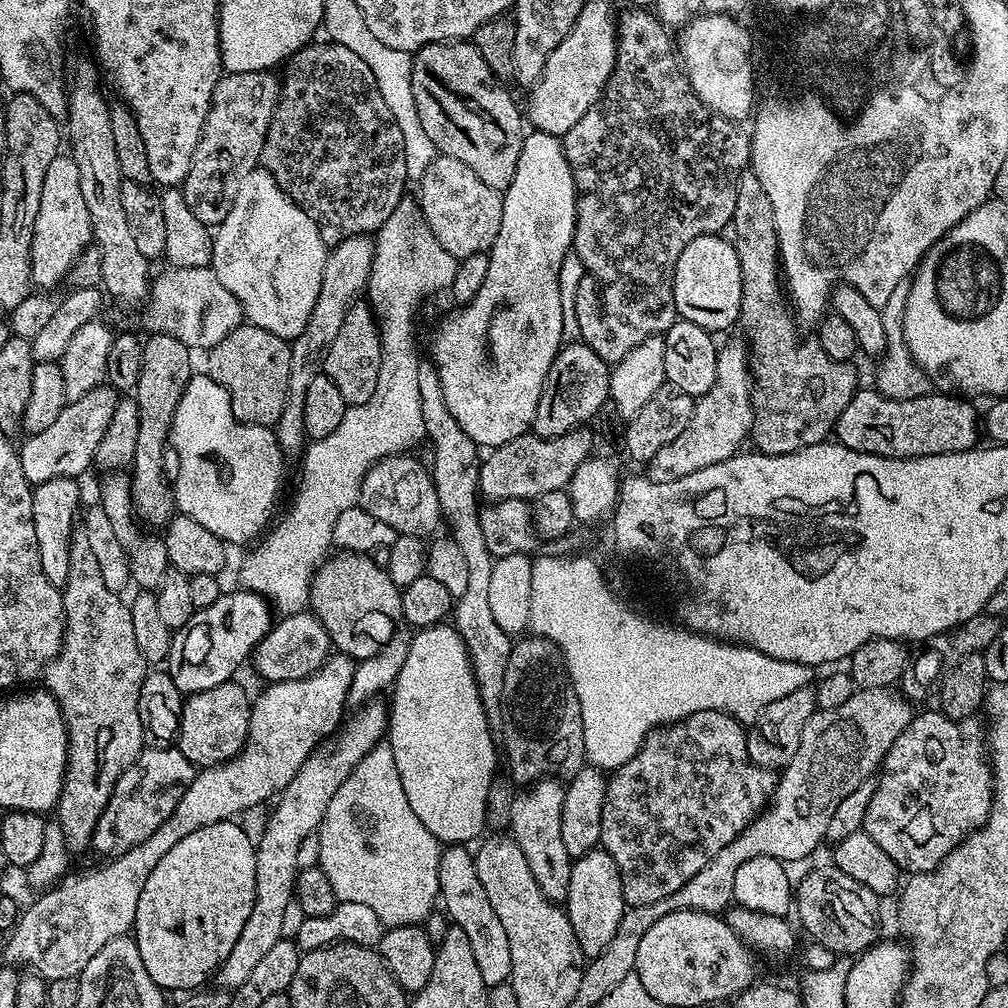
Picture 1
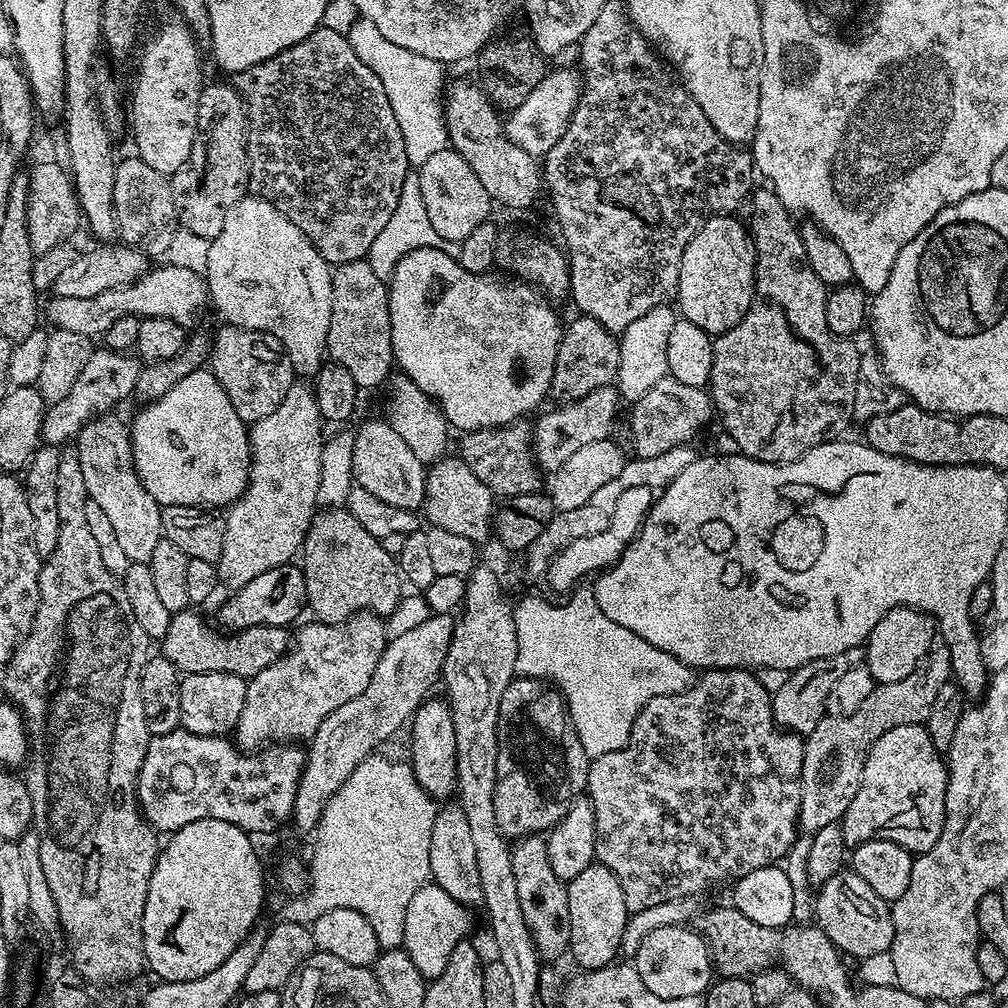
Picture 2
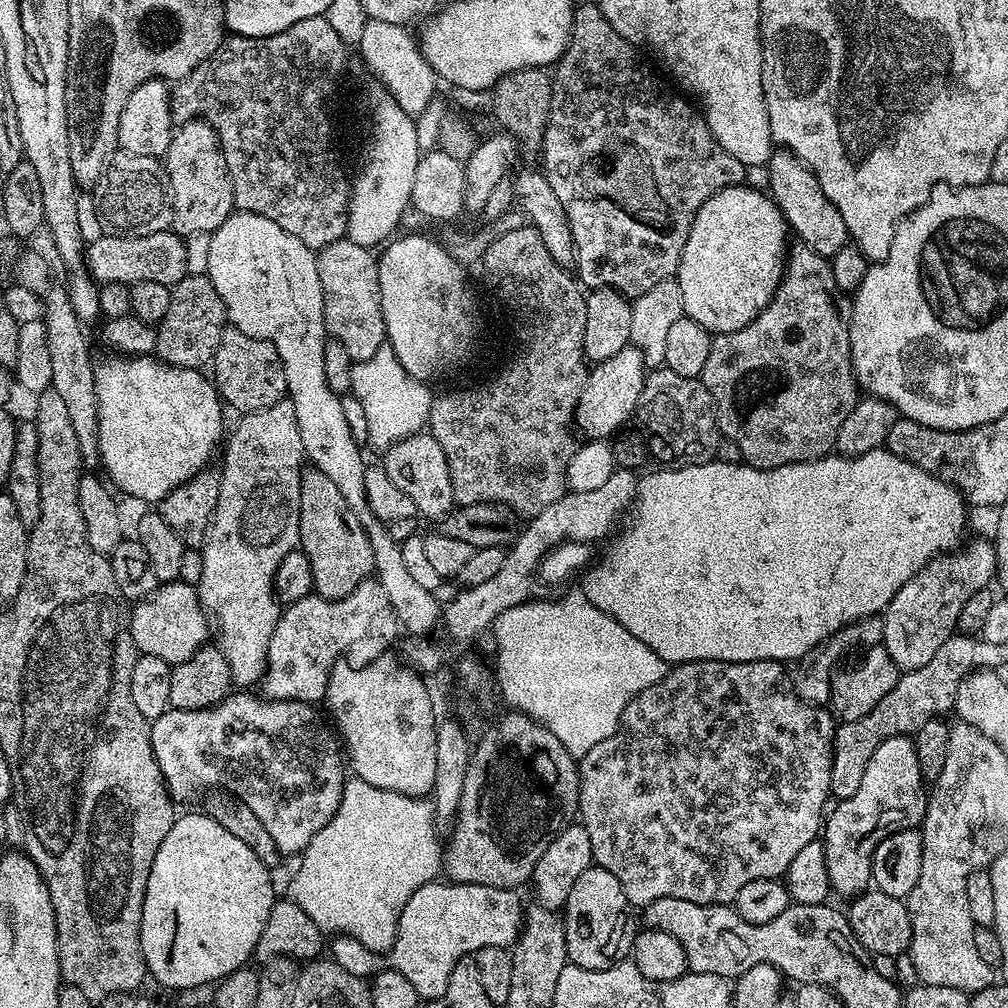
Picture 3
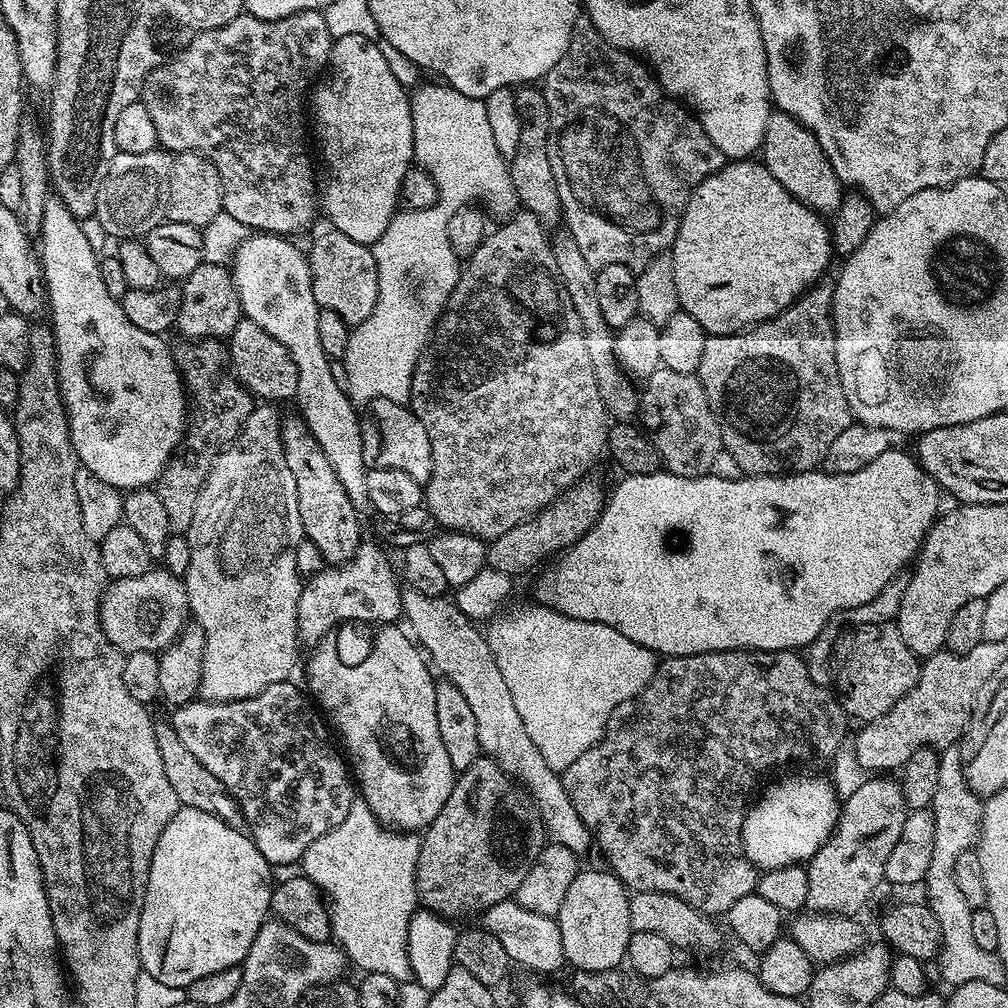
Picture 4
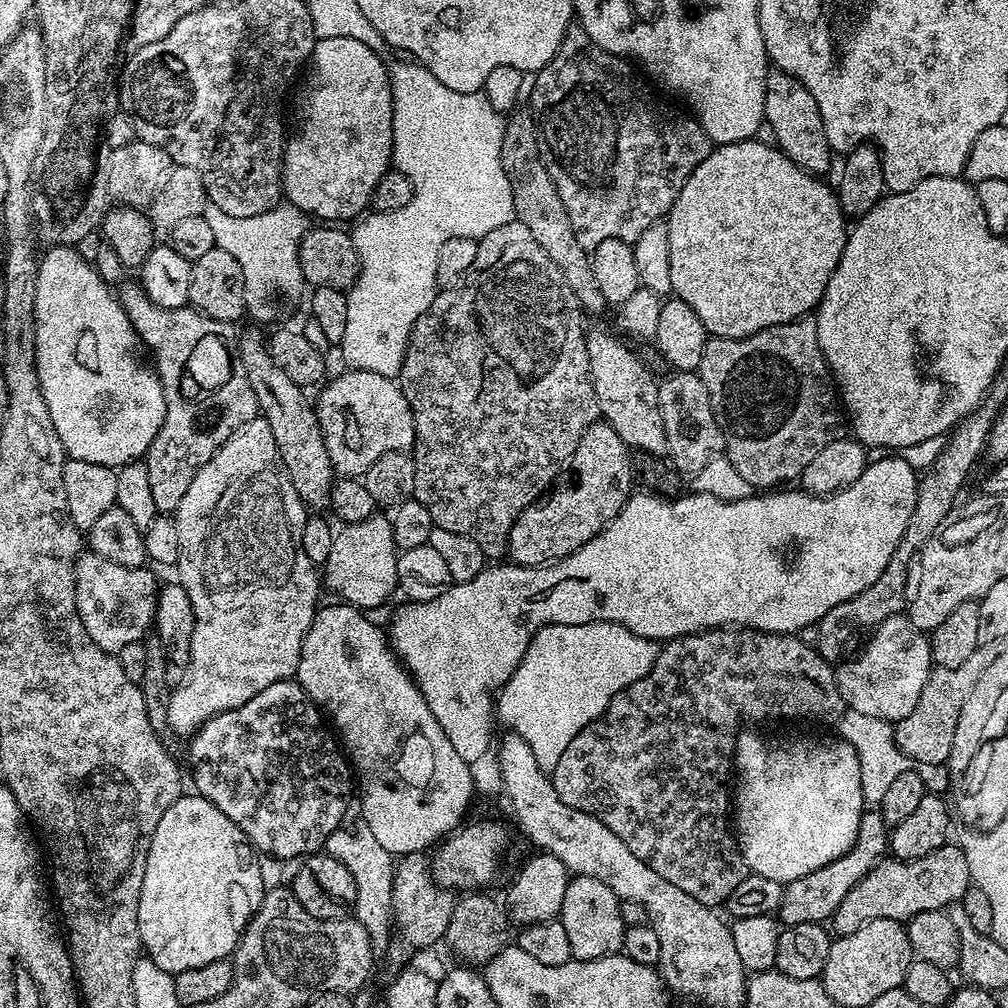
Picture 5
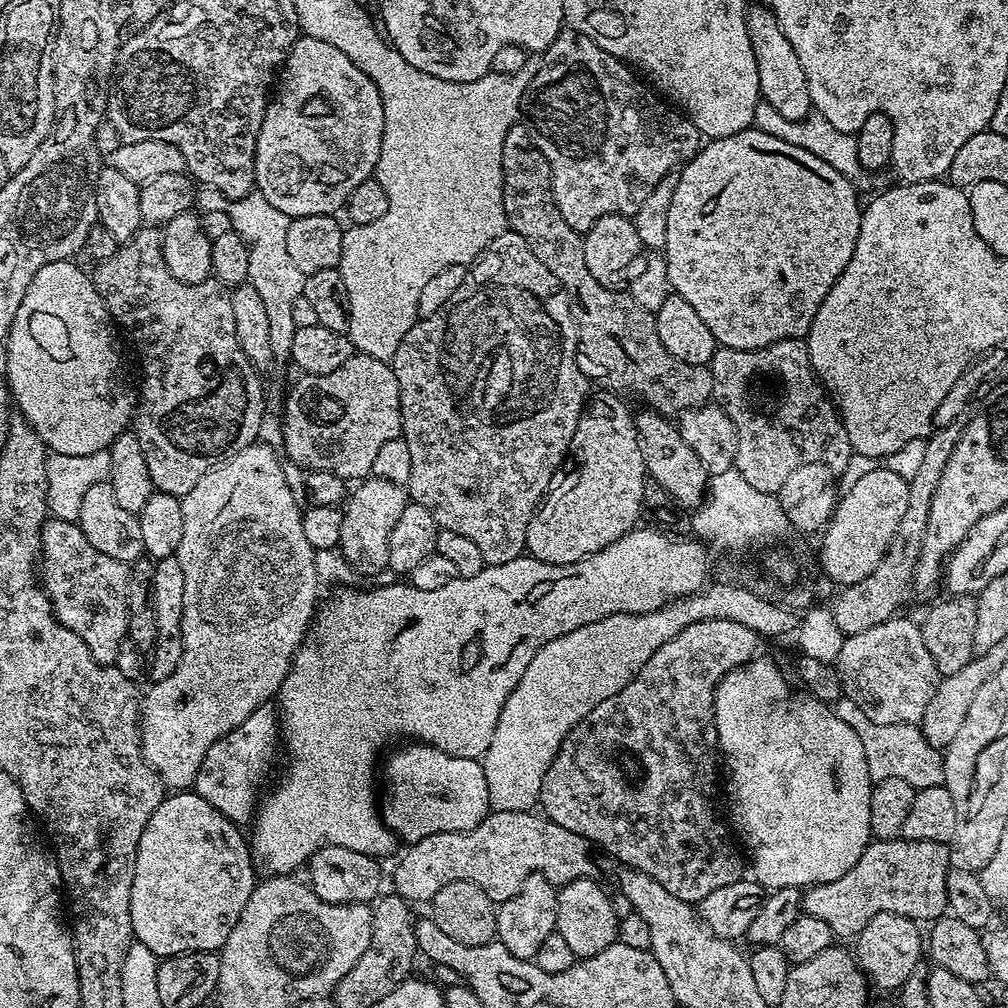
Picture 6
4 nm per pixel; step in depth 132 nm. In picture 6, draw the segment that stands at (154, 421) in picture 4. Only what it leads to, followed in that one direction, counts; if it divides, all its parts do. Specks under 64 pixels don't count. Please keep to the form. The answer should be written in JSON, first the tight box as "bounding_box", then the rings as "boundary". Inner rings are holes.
{"bounding_box":[3,260,134,454],"boundary":[[[59,260],[58,262],[50,262],[46,266],[42,266],[42,270],[38,270],[38,274],[34,274],[34,278],[30,282],[30,286],[26,290],[26,294],[22,298],[22,302],[18,306],[18,312],[14,314],[12,329],[8,331],[6,347],[8,347],[8,357],[4,360],[3,375],[8,381],[8,391],[11,399],[18,407],[19,415],[23,416],[25,422],[30,425],[38,434],[38,438],[42,438],[44,447],[57,452],[58,454],[94,454],[108,449],[114,442],[114,438],[122,431],[129,427],[130,421],[134,416],[134,392],[124,385],[124,376],[120,373],[120,356],[116,353],[116,344],[112,341],[113,321],[108,315],[108,308],[102,302],[102,298],[98,294],[95,284],[92,283],[91,275],[76,265],[72,260]]]}

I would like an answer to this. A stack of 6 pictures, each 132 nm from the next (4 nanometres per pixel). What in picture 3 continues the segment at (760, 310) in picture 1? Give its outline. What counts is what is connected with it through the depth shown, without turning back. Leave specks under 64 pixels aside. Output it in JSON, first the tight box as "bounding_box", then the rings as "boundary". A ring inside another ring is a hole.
{"bounding_box":[699,243,858,468],"boundary":[[[793,243],[786,256],[784,279],[781,280],[774,298],[768,304],[768,308],[762,310],[762,314],[758,314],[758,318],[754,318],[754,322],[742,326],[742,330],[721,332],[712,341],[710,355],[706,357],[706,366],[699,379],[704,381],[706,390],[710,390],[712,395],[712,404],[716,408],[716,426],[720,430],[721,437],[734,442],[734,446],[738,446],[741,461],[749,464],[751,468],[777,468],[787,464],[821,460],[835,449],[838,430],[842,427],[842,422],[846,422],[846,414],[850,414],[850,410],[854,410],[858,399],[858,385],[852,369],[848,325],[845,317],[843,315],[840,317],[840,312],[836,309],[836,300],[832,297],[832,292],[835,293],[836,291],[837,286],[834,282],[829,257],[814,254],[814,250],[810,250],[805,244]]]}

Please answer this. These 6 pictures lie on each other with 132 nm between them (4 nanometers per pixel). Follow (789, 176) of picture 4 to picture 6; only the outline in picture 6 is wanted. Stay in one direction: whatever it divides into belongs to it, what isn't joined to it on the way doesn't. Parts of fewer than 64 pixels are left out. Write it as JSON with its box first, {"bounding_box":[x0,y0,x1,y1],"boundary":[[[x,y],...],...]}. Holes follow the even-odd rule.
{"bounding_box":[746,3,813,120],"boundary":[[[753,3],[746,12],[746,30],[750,46],[754,46],[754,62],[758,62],[758,86],[763,101],[791,120],[809,115],[813,106],[806,86],[806,74],[802,62],[798,62],[798,54],[794,54],[794,46],[790,46],[790,38],[782,34],[778,18],[763,3]]]}

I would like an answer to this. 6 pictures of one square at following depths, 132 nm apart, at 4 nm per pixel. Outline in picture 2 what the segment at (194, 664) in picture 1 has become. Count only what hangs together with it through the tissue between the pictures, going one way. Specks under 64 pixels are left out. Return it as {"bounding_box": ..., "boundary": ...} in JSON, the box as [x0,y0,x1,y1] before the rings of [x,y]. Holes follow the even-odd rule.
{"bounding_box":[220,562,308,630],"boundary":[[[296,562],[274,566],[266,570],[266,574],[258,574],[258,578],[246,582],[246,586],[235,589],[229,596],[232,597],[220,608],[220,620],[225,624],[225,629],[239,630],[254,626],[288,628],[295,625],[301,619],[299,616],[306,612],[308,599],[303,567]]]}

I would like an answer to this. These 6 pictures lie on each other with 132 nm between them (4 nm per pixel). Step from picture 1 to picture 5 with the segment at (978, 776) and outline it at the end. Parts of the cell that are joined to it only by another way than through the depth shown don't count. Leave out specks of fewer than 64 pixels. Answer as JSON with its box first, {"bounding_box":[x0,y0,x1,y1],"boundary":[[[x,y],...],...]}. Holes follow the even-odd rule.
{"bounding_box":[778,810,890,926],"boundary":[[[866,810],[860,818],[858,838],[842,858],[822,866],[822,870],[814,870],[814,874],[806,874],[797,880],[791,880],[785,887],[784,897],[778,909],[781,925],[798,926],[799,924],[824,924],[835,917],[838,906],[842,906],[842,898],[874,870],[880,860],[885,859],[890,848],[890,827],[883,820],[879,810]]]}

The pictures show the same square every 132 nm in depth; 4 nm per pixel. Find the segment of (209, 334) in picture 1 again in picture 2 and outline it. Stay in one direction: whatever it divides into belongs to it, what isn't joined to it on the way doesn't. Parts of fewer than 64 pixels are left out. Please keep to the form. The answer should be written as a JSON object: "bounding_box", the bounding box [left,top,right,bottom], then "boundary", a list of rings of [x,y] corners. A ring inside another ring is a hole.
{"bounding_box":[48,263,210,338],"boundary":[[[165,263],[164,268],[153,267],[136,281],[120,288],[102,291],[92,298],[66,298],[53,295],[48,304],[48,320],[53,329],[70,330],[70,334],[82,334],[93,338],[103,337],[113,322],[123,316],[170,318],[181,328],[188,330],[200,316],[200,311],[210,304],[205,277],[183,266]]]}

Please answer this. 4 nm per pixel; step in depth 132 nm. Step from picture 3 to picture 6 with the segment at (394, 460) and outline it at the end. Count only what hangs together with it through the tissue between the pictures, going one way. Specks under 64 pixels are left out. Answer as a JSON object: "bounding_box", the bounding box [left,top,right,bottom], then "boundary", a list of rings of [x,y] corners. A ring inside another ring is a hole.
{"bounding_box":[283,354,401,482],"boundary":[[[353,354],[349,360],[342,362],[342,366],[338,366],[338,370],[330,370],[330,374],[301,375],[299,379],[293,388],[287,389],[284,398],[283,455],[288,455],[303,470],[338,474],[346,482],[356,482],[367,477],[374,466],[378,450],[382,450],[386,442],[401,435],[398,378],[394,378],[391,363],[363,354]]]}

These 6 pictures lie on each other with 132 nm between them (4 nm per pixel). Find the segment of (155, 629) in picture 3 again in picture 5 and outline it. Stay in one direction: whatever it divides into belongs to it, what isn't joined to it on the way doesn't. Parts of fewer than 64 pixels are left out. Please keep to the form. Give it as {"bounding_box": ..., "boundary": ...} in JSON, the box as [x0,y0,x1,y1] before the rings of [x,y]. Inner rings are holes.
{"bounding_box":[76,550,158,654],"boundary":[[[88,550],[76,560],[76,605],[86,634],[107,652],[118,654],[122,646],[139,644],[149,635],[156,619],[158,583],[151,567],[127,568]]]}

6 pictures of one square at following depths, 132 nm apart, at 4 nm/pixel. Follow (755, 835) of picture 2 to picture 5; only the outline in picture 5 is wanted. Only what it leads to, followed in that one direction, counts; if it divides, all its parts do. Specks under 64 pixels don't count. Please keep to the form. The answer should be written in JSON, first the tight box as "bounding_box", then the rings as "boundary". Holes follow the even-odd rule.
{"bounding_box":[550,628,845,906],"boundary":[[[711,628],[708,632],[697,632],[695,636],[679,636],[677,640],[669,640],[663,645],[654,662],[654,666],[638,682],[626,686],[606,706],[606,710],[590,726],[583,728],[566,746],[562,758],[558,758],[558,766],[550,773],[554,790],[558,790],[558,798],[566,802],[566,806],[574,806],[574,810],[582,810],[586,814],[596,816],[602,826],[610,826],[627,848],[637,858],[642,858],[650,870],[662,874],[666,882],[678,886],[678,890],[686,890],[690,898],[698,898],[698,902],[709,906],[720,906],[728,897],[738,890],[738,886],[747,880],[750,873],[746,862],[740,853],[740,845],[736,842],[733,825],[730,823],[730,780],[734,772],[734,757],[736,755],[736,737],[742,731],[740,719],[745,716],[748,720],[764,720],[767,716],[784,716],[788,720],[817,720],[820,724],[835,725],[845,712],[844,697],[840,694],[840,687],[836,681],[836,668],[820,657],[811,643],[808,644],[799,635],[783,636],[773,632],[758,632],[755,628]]]}

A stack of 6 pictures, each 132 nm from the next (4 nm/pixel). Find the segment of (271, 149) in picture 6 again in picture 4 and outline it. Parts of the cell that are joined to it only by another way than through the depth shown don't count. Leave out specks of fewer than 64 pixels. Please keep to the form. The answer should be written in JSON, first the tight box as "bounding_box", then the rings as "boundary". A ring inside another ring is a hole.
{"bounding_box":[310,34,414,246],"boundary":[[[346,34],[332,41],[328,67],[315,81],[310,92],[310,120],[316,123],[316,140],[320,143],[320,156],[328,167],[328,184],[318,188],[318,204],[328,215],[335,231],[354,238],[369,246],[390,226],[392,217],[398,211],[400,186],[408,169],[414,164],[414,124],[412,122],[412,101],[405,85],[394,78],[380,44],[371,35]]]}

